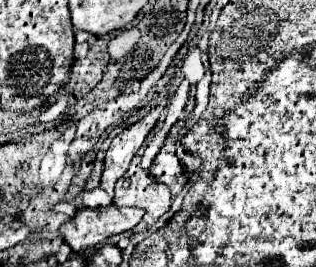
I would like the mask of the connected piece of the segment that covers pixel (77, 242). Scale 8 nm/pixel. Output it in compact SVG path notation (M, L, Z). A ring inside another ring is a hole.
M83 207L75 213L73 219L61 225L61 235L73 251L81 251L83 247L103 243L111 235L119 235L133 229L141 221L143 213L145 211L137 207Z

